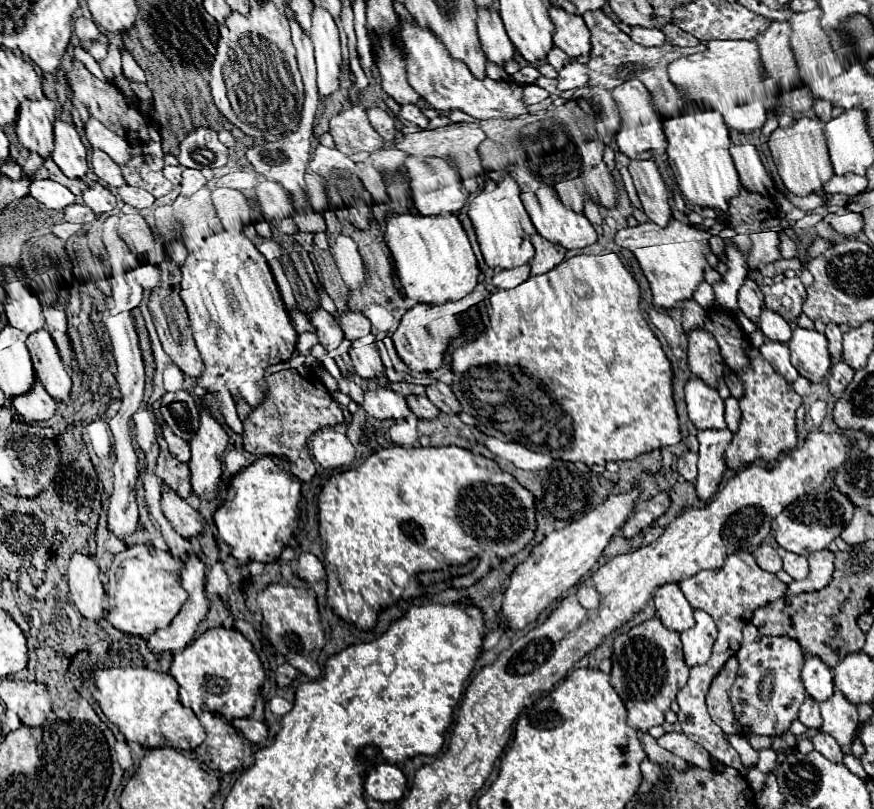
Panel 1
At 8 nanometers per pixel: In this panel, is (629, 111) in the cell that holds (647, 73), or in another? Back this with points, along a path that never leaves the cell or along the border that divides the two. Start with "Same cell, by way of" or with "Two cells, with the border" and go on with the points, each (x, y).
Two cells, with the border (611, 92), (630, 79), (639, 79), (650, 92), (652, 105), (663, 119)

